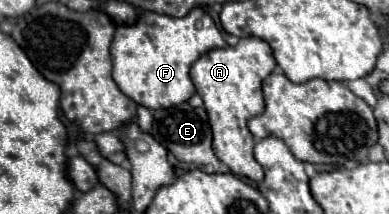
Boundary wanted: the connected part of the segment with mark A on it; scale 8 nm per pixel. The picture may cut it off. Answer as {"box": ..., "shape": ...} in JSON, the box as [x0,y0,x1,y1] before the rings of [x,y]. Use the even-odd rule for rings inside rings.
{"box":[191,36,273,182],"shape":[[[245,36],[239,40],[237,46],[211,50],[191,66],[191,80],[197,88],[197,94],[205,102],[205,110],[213,130],[215,156],[223,164],[227,164],[235,176],[245,176],[253,182],[263,180],[263,168],[259,162],[255,162],[255,140],[247,128],[247,120],[263,114],[265,102],[261,84],[273,72],[273,68],[273,52],[269,44],[257,36]]]}

